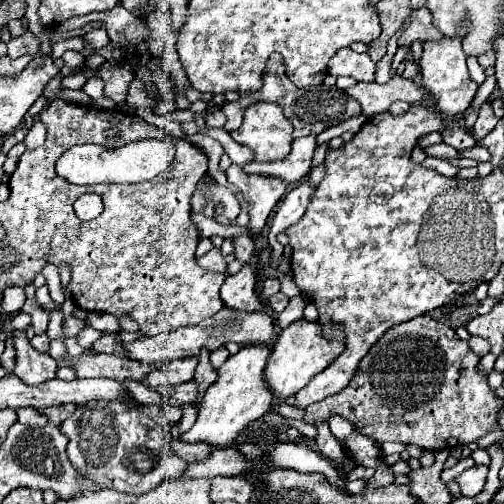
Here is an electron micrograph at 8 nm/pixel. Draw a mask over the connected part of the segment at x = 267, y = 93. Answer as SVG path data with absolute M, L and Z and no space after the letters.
M274 53L268 59L268 65L264 69L264 85L258 91L248 91L248 93L240 93L238 101L226 101L222 105L222 111L226 113L228 121L224 125L226 131L232 131L240 125L242 121L242 111L258 101L274 101L282 107L282 111L286 113L286 119L292 123L294 131L292 137L306 137L306 135L318 135L324 129L338 125L350 117L354 117L354 99L346 95L346 91L338 89L338 87L328 87L328 85L318 85L312 89L298 89L296 85L290 83L290 79L286 81L286 73L284 73L284 61L278 53Z

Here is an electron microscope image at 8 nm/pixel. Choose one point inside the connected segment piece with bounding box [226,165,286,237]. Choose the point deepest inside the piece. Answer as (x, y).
(262, 193)

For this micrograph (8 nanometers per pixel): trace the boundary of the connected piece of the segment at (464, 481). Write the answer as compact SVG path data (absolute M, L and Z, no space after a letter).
M474 465L472 469L466 469L460 477L456 477L456 483L460 485L460 491L464 497L476 497L484 483L486 483L486 475L488 475L488 467L484 465Z

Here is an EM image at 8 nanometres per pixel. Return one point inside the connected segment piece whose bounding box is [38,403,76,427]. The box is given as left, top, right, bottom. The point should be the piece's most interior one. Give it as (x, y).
(56, 415)

